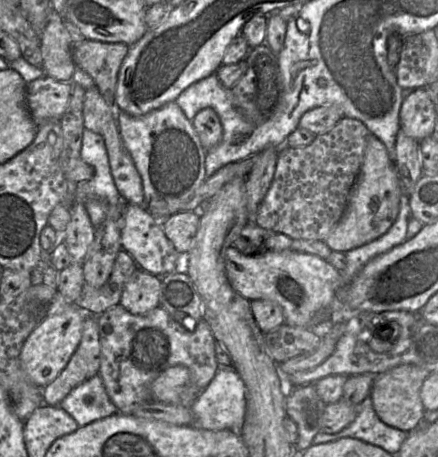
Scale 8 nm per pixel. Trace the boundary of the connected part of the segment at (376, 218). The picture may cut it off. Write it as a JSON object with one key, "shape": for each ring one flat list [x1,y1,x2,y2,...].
{"shape":[[370,134,360,171,350,192,344,214,325,238,325,244,332,251,345,253,379,238,396,220,401,194,402,188,394,162,390,159,385,145]]}

